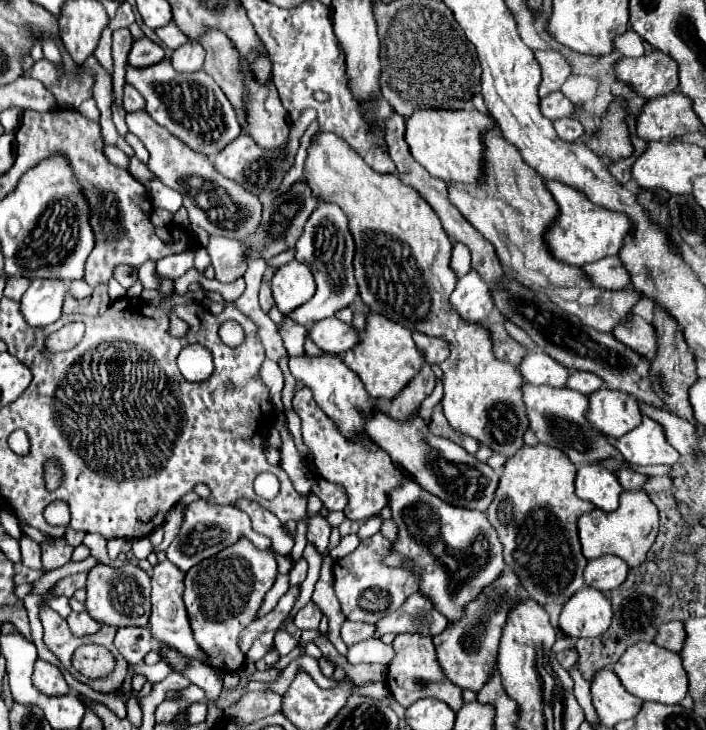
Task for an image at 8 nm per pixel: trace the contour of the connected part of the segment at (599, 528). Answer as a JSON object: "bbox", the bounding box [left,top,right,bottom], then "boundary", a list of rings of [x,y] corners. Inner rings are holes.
{"bbox":[577,491,659,569],"boundary":[[[623,491],[621,493],[621,505],[617,511],[605,515],[603,511],[593,509],[591,513],[585,513],[583,517],[579,517],[577,529],[579,529],[579,543],[583,549],[583,555],[589,561],[611,553],[611,555],[621,557],[633,569],[645,561],[645,555],[657,537],[659,511],[653,505],[653,501],[647,497],[647,493]]]}

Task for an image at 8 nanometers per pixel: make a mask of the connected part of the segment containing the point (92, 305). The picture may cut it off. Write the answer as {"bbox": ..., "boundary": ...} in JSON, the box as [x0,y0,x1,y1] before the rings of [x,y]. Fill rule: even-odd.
{"bbox":[63,285,111,315],"boundary":[[[107,285],[95,287],[95,293],[83,301],[73,299],[69,293],[65,295],[65,301],[63,301],[65,313],[85,313],[85,315],[101,315],[107,311],[109,305],[111,305],[111,299],[107,295]]]}

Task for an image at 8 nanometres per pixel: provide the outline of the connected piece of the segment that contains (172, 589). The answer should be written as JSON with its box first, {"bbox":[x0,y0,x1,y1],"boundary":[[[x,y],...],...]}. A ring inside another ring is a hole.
{"bbox":[149,559,207,663],"boundary":[[[165,559],[165,561],[157,563],[157,567],[153,569],[151,585],[153,585],[153,591],[151,591],[153,611],[151,611],[149,629],[151,629],[153,637],[161,643],[169,643],[171,647],[177,647],[179,651],[185,651],[185,655],[197,659],[199,663],[205,663],[207,657],[193,639],[193,631],[191,631],[187,611],[185,611],[185,605],[183,605],[183,573],[173,563],[169,563]]]}

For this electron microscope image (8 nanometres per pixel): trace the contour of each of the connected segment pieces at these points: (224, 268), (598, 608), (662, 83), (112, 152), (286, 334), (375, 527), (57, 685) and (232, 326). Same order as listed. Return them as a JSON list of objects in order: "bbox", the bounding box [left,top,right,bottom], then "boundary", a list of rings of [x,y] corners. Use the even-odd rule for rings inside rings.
[{"bbox":[207,235,247,283],"boundary":[[[209,235],[207,253],[211,257],[211,265],[215,269],[215,279],[221,283],[231,283],[245,275],[247,263],[243,259],[241,243],[229,237]]]},{"bbox":[557,587,613,639],"boundary":[[[585,587],[565,603],[557,627],[571,639],[597,637],[607,631],[611,617],[613,611],[609,599],[601,591]]]},{"bbox":[615,51,679,99],"boundary":[[[661,51],[635,59],[621,57],[615,65],[615,77],[645,99],[665,95],[679,85],[677,63]]]},{"bbox":[105,145,129,171],"boundary":[[[107,145],[107,147],[105,147],[105,157],[107,157],[113,165],[129,171],[129,157],[127,157],[121,149],[117,149],[115,145]]]},{"bbox":[281,319,307,357],"boundary":[[[285,319],[285,325],[281,329],[281,337],[283,337],[283,343],[285,343],[291,357],[305,355],[305,349],[303,349],[305,333],[307,333],[307,329],[297,327],[297,323],[289,323],[289,319]]]},{"bbox":[357,517,381,539],"boundary":[[[371,517],[371,519],[365,521],[365,525],[357,531],[357,537],[359,537],[359,539],[371,537],[371,535],[375,535],[375,533],[379,531],[379,527],[381,527],[381,519],[379,519],[379,517]]]},{"bbox":[33,659,69,695],"boundary":[[[43,659],[35,661],[33,683],[37,689],[41,689],[47,695],[67,695],[69,693],[69,685],[65,683],[61,671]]]},{"bbox":[219,321,245,347],"boundary":[[[236,321],[224,322],[219,329],[219,336],[226,345],[231,347],[239,346],[245,340],[244,331]]]}]

